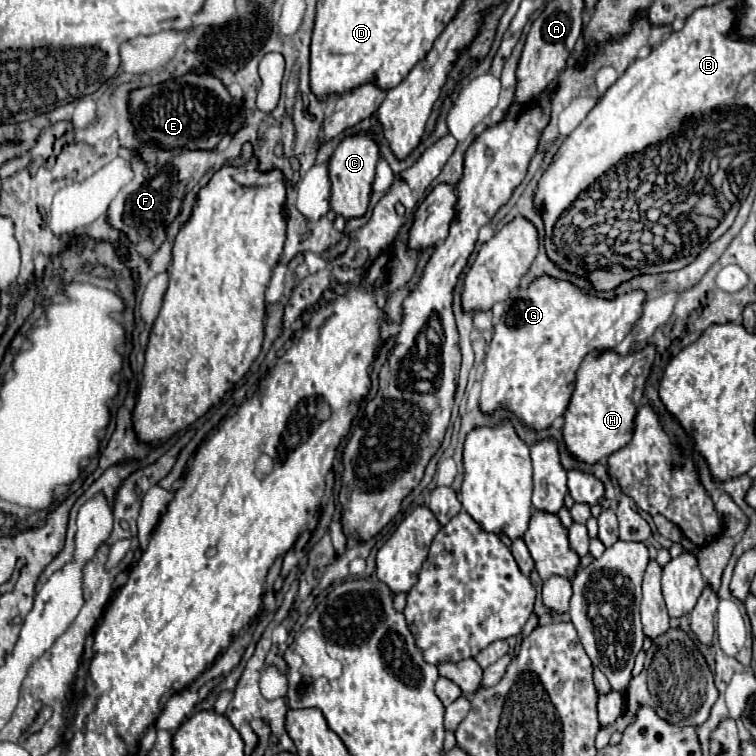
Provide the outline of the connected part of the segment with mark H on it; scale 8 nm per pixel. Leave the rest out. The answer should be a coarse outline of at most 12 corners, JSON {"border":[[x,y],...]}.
{"border":[[655,345],[591,351],[565,445],[597,463],[631,441]]}

